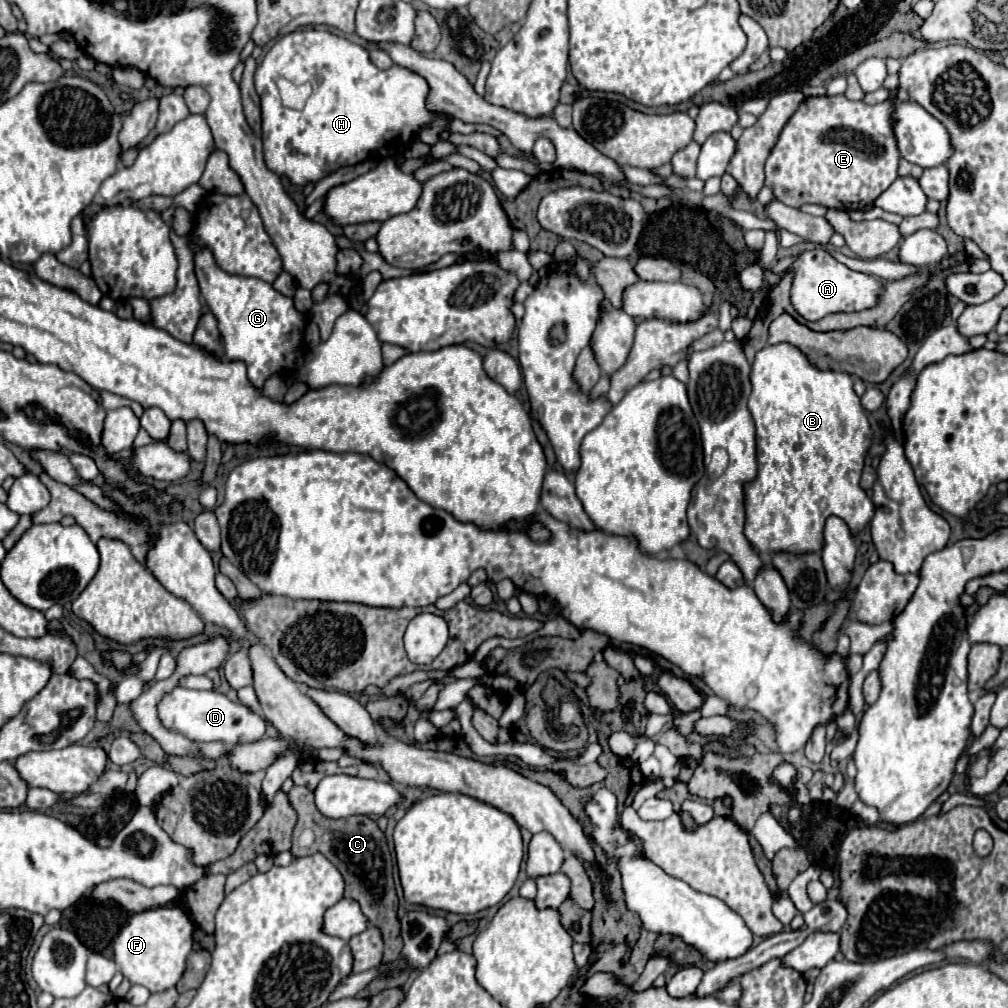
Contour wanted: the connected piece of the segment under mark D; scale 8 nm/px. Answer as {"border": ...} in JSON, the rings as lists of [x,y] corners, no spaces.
{"border":[[[176,686],[158,702],[158,718],[166,730],[184,734],[196,742],[224,742],[224,744],[244,744],[256,742],[264,736],[266,722],[250,712],[244,704],[228,700],[220,692],[204,692],[204,690],[186,690]]]}

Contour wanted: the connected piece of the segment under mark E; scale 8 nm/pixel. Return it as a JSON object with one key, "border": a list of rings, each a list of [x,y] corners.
{"border":[[[810,96],[792,114],[766,160],[766,186],[774,190],[780,202],[792,208],[822,204],[836,210],[862,210],[898,178],[898,162],[900,152],[892,134],[892,106],[888,102],[868,106],[846,96]]]}

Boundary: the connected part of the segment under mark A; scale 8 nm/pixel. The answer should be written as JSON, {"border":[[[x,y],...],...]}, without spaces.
{"border":[[[812,248],[798,256],[792,270],[796,272],[792,284],[792,304],[806,320],[814,322],[830,312],[858,312],[872,308],[878,302],[878,292],[882,290],[882,280],[854,272],[844,264],[838,264],[826,250]]]}

